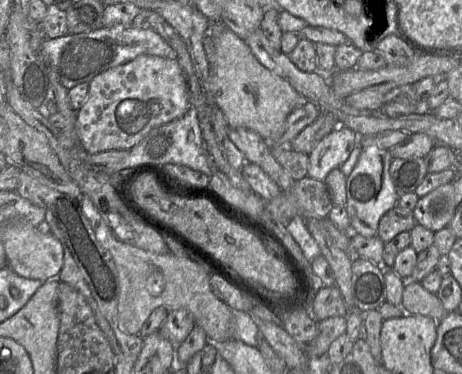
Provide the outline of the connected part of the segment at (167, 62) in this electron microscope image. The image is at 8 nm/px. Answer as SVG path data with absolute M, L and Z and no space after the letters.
M141 54L89 82L87 99L76 112L78 144L88 154L129 150L152 129L182 117L190 107L187 82L178 60Z

